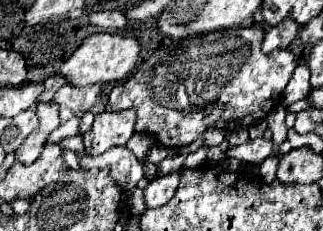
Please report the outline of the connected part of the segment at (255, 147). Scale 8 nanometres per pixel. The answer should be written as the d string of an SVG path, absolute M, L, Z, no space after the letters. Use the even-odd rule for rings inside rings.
M259 137L245 144L229 148L225 155L243 162L260 164L271 153L271 149L272 141Z

